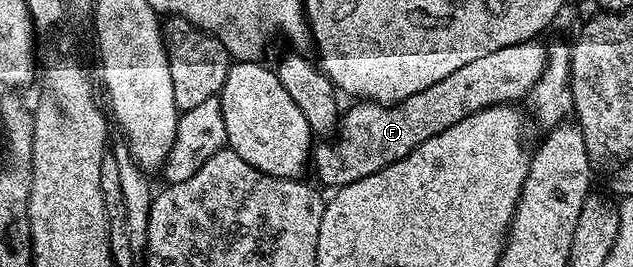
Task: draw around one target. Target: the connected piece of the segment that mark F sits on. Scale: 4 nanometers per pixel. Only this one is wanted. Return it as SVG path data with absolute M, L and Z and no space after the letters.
M542 39L517 42L513 46L504 46L502 50L493 50L493 54L485 54L485 58L476 58L461 66L461 70L453 70L449 78L441 78L441 82L433 82L433 86L425 86L417 94L409 94L399 104L372 104L355 102L351 109L342 113L337 131L333 138L326 142L316 143L313 148L313 172L319 175L320 185L328 184L331 190L343 188L349 182L357 182L401 158L405 158L421 142L429 142L433 134L441 134L441 130L449 130L449 126L457 126L461 118L469 118L469 114L477 114L477 110L485 110L498 104L515 104L519 99L530 97L533 86L541 78L547 65L547 44Z

